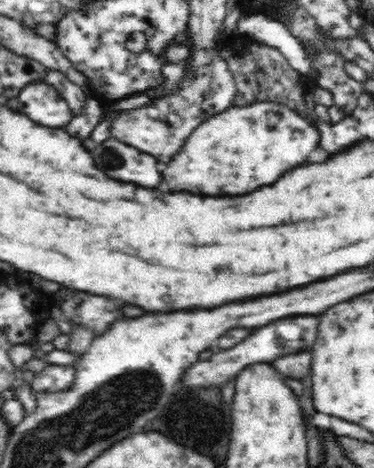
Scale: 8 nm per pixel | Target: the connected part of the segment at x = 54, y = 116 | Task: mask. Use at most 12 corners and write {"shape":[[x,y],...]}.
{"shape":[[45,80],[18,92],[18,112],[44,126],[66,126],[75,116]]}

